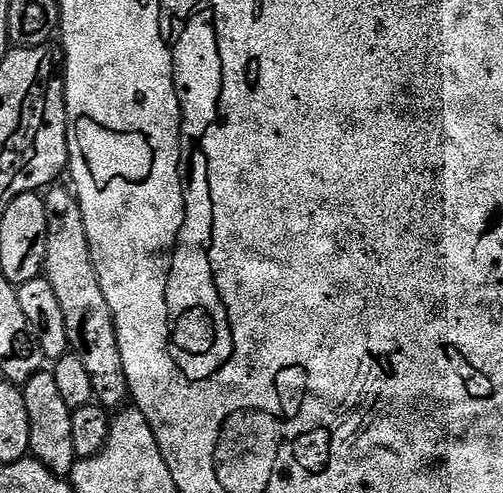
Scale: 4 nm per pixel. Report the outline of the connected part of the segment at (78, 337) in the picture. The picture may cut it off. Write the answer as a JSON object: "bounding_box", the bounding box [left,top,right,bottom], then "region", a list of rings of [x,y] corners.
{"bounding_box":[43,186,130,410],"region":[[[53,186],[44,193],[43,199],[47,210],[47,238],[45,239],[45,266],[43,278],[51,282],[51,290],[55,290],[55,298],[59,298],[59,307],[63,309],[63,318],[67,322],[67,338],[72,351],[83,361],[87,374],[91,377],[91,390],[96,403],[106,410],[117,410],[121,404],[130,399],[127,386],[127,374],[123,374],[123,358],[119,354],[117,331],[113,325],[111,306],[107,306],[107,298],[103,298],[103,286],[99,286],[99,278],[95,274],[95,266],[91,262],[87,230],[83,226],[85,213],[77,205],[77,197],[68,187]]]}

